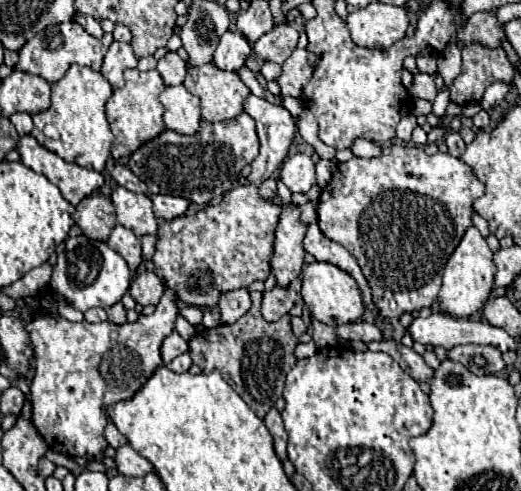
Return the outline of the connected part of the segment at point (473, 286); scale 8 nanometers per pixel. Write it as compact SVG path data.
M471 225L461 243L457 245L457 249L453 251L453 255L449 257L449 261L445 263L445 271L443 271L443 285L439 291L439 303L441 303L441 311L449 313L453 317L469 317L475 311L479 311L487 297L489 297L489 289L493 289L493 277L495 277L495 263L493 263L493 251L489 249L485 237L479 233L479 229L475 225Z

